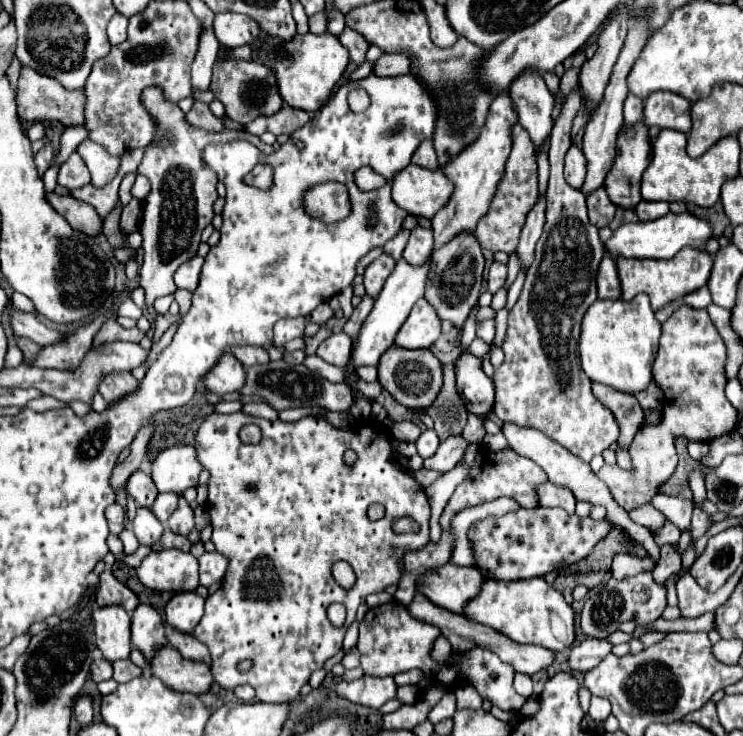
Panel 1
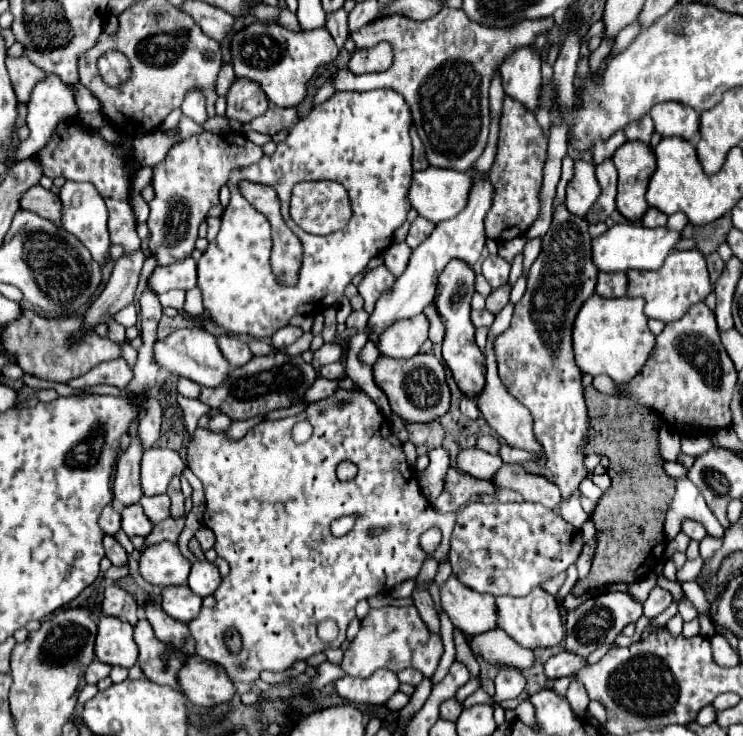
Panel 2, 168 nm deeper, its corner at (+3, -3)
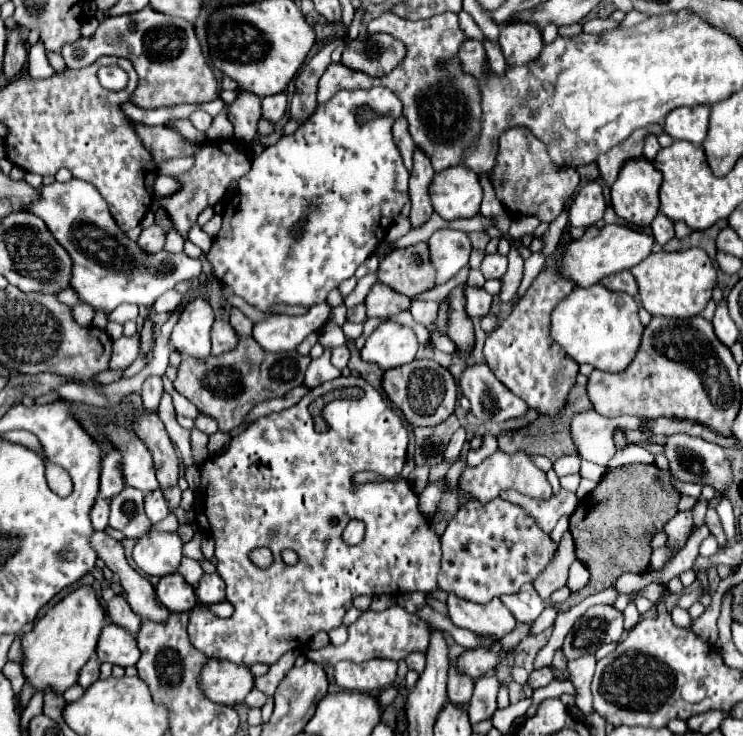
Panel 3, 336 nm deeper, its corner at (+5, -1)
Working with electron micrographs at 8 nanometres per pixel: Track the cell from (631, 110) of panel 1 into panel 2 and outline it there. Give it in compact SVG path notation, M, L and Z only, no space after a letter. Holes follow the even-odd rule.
M643 116L641 120L633 120L633 122L629 122L625 126L627 140L639 140L639 142L649 144L651 132L653 132L653 120L651 120L651 116Z

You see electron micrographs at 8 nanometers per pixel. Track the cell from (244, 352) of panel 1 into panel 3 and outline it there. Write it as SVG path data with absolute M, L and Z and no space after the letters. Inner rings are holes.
M215 320L213 328L211 328L211 354L223 354L225 350L233 350L233 346L237 346L237 334L231 328L229 322L225 320Z

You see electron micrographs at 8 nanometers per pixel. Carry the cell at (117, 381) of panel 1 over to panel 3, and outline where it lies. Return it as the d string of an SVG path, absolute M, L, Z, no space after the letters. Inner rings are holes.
M139 334L135 336L121 336L117 342L113 342L113 356L109 362L111 370L127 368L139 354Z

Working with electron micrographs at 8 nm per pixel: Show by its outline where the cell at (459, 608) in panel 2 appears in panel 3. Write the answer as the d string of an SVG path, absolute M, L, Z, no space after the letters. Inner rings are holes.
M449 594L447 606L451 622L477 636L493 636L495 640L501 640L517 626L511 610L499 598L493 598L493 602L485 606L477 606L475 602L465 602L463 598L453 598L453 594Z

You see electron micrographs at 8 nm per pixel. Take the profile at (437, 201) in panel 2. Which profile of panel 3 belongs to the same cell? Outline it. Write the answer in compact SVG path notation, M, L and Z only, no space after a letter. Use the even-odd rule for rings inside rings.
M453 166L435 174L429 192L435 212L445 220L473 218L479 214L483 188L477 174L463 166Z

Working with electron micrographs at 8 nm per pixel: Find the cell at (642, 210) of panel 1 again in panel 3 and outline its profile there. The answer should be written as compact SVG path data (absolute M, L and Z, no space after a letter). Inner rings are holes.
M657 214L657 218L651 222L651 230L653 230L653 238L657 244L665 244L675 236L673 230L673 220L665 218L665 214Z

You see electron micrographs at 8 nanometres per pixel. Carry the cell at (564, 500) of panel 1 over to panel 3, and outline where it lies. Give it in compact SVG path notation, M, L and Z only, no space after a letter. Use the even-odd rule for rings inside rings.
M497 450L495 454L485 458L479 466L467 466L459 478L459 488L471 500L477 500L477 502L491 502L493 498L499 498L499 494L505 490L517 490L531 498L551 498L553 496L551 484L549 484L545 472L533 464L533 460L527 452L505 454L505 452Z

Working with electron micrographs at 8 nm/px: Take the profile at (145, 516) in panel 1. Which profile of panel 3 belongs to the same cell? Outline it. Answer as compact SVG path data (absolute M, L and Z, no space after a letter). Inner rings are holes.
M125 486L111 498L109 526L123 532L125 538L141 538L153 526L143 510L143 492Z

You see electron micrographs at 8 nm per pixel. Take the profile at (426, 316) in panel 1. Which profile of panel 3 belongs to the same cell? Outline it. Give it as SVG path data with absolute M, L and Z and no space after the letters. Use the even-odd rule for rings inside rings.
M383 322L367 338L361 354L363 362L377 364L383 370L403 366L415 358L419 348L417 336L411 328L399 326L395 322Z

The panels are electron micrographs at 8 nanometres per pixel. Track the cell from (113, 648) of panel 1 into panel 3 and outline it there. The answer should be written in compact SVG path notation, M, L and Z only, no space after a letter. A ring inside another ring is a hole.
M107 624L99 638L97 656L101 662L125 668L125 666L135 666L141 652L137 648L135 638L127 630L121 630L121 626L115 624Z

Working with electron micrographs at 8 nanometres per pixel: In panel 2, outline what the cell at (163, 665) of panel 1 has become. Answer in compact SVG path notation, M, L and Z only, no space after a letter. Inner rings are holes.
M191 656L179 670L179 688L187 700L201 708L211 708L229 702L235 694L235 686L227 680L223 668Z

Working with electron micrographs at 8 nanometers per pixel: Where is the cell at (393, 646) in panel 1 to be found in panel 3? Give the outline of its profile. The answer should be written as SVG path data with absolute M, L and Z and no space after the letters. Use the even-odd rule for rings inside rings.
M391 606L383 612L367 610L363 612L357 622L349 626L349 640L343 646L325 646L321 650L305 650L305 656L323 666L335 666L341 660L351 662L365 662L371 658L391 658L401 660L411 652L425 652L429 646L429 626L415 614L405 612L401 606Z

